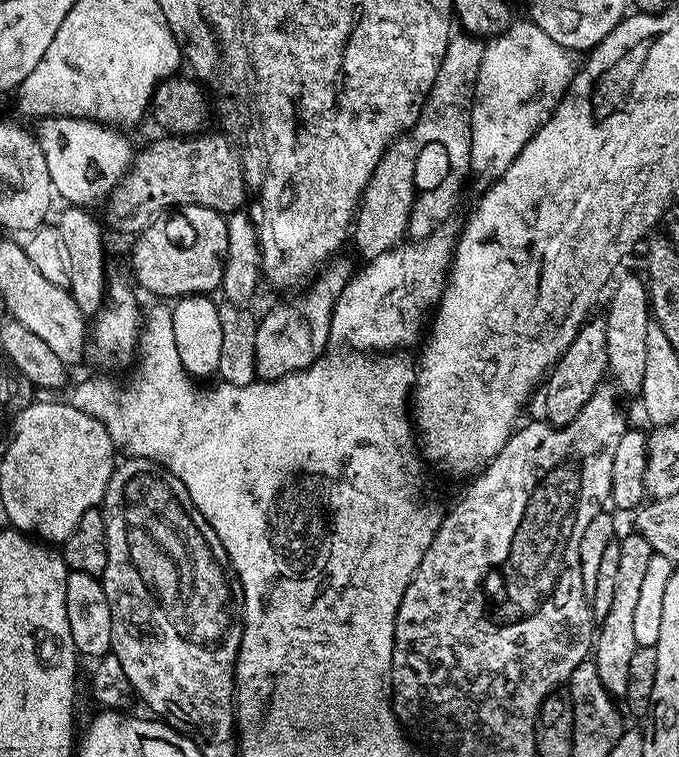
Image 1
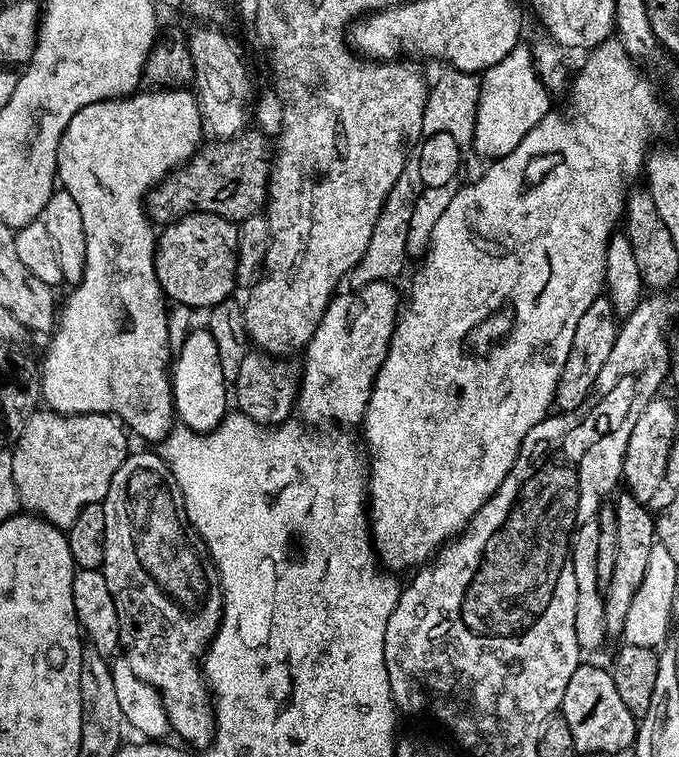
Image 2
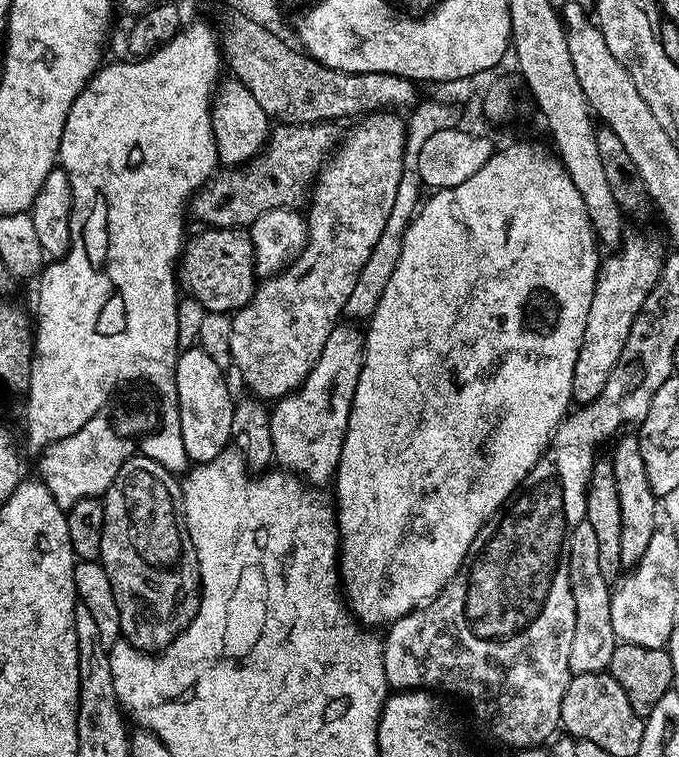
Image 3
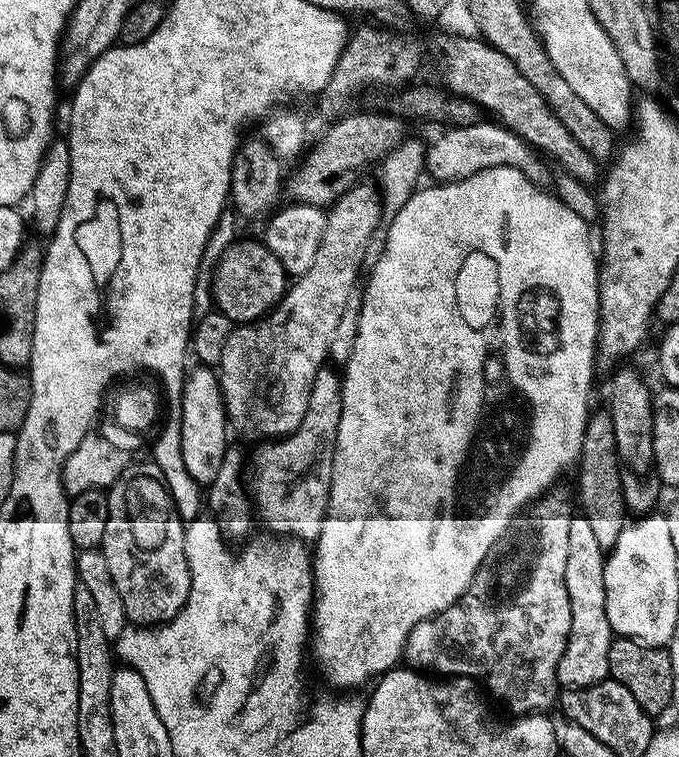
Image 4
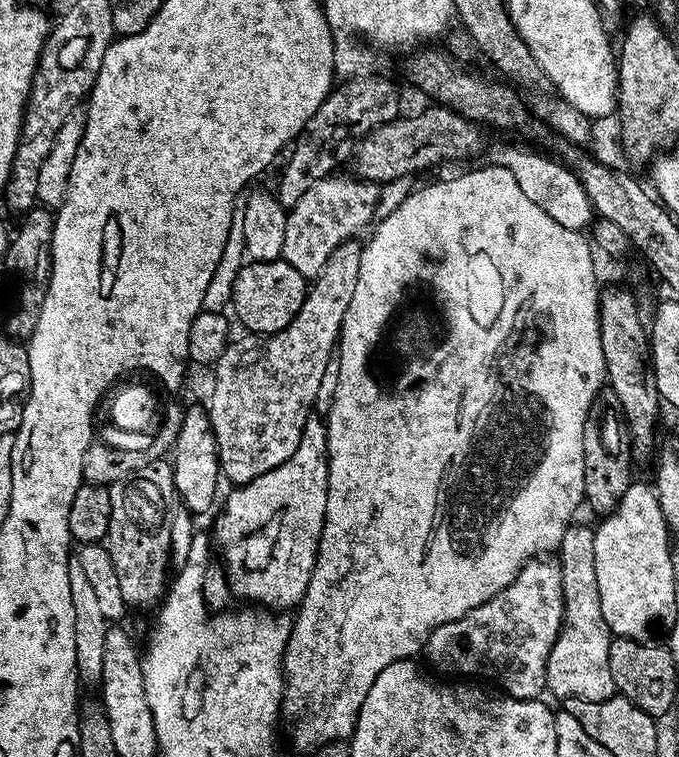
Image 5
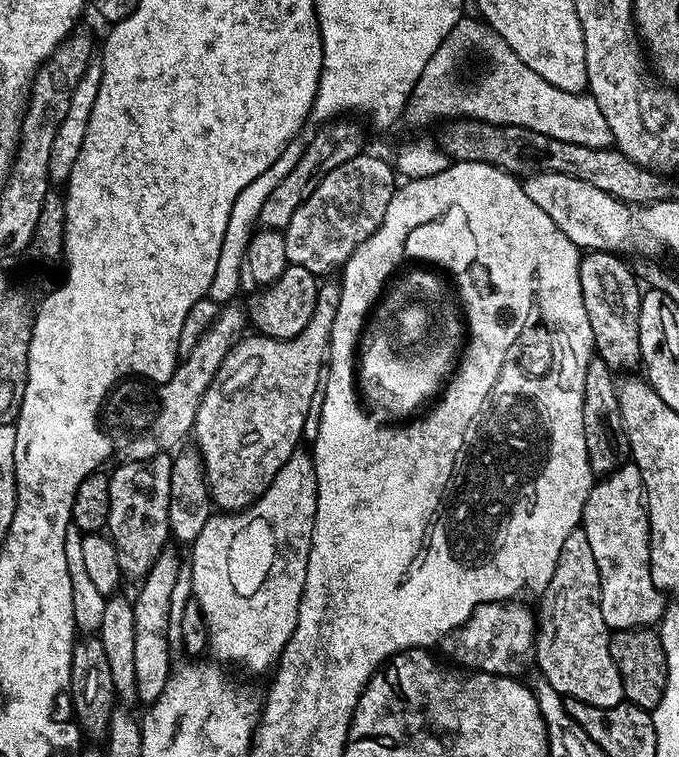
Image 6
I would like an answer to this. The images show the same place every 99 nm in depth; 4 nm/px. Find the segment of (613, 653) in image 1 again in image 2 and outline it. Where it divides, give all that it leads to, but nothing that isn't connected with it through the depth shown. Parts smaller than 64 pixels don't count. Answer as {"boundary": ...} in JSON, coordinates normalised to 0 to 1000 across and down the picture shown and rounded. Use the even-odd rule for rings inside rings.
{"boundary":[[[913,654],[906,657],[907,662],[904,661],[910,690],[910,721],[904,727],[904,758],[898,764],[898,774],[887,778],[892,827],[901,838],[918,836],[922,827],[922,811],[928,807],[928,795],[934,795],[934,785],[940,785],[940,774],[946,774],[946,764],[951,764],[951,746],[957,744],[957,727],[969,717],[966,690],[962,678],[954,678],[956,667],[932,655]]]}

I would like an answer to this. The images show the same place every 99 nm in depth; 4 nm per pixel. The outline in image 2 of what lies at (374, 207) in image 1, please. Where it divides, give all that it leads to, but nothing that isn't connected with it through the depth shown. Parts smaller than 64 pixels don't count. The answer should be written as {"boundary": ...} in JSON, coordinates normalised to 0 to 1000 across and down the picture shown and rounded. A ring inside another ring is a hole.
{"boundary":[[[604,209],[598,219],[592,219],[592,230],[586,230],[586,238],[580,240],[574,256],[570,258],[563,281],[558,283],[557,293],[552,295],[551,308],[546,309],[545,324],[539,328],[539,336],[513,363],[513,373],[517,373],[515,378],[520,382],[536,380],[541,375],[580,370],[580,366],[594,357],[596,346],[601,346],[598,314],[604,288],[607,288],[610,269],[624,247],[617,210]]]}

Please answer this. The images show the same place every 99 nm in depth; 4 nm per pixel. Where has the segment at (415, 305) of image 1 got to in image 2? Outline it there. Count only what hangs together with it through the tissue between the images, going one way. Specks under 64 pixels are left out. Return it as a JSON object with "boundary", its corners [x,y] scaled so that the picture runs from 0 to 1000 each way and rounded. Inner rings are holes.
{"boundary":[[[571,373],[541,375],[536,380],[526,380],[520,386],[502,384],[490,391],[474,425],[468,428],[468,436],[462,436],[454,458],[445,465],[448,491],[445,486],[445,495],[439,502],[439,550],[442,544],[449,561],[461,560],[454,563],[471,568],[476,560],[532,559],[548,519],[548,507],[568,473],[585,421],[592,412],[591,387],[588,391],[577,378]]]}

